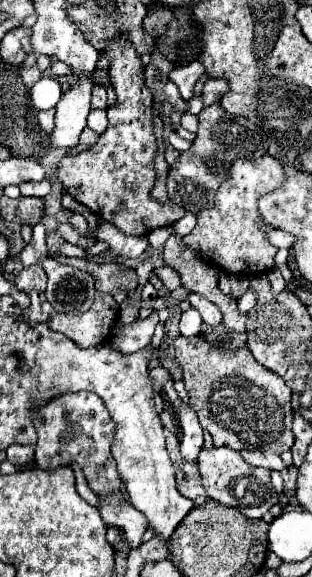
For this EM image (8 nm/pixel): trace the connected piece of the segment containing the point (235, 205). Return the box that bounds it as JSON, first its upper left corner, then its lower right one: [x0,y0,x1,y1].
[184,156,284,275]

